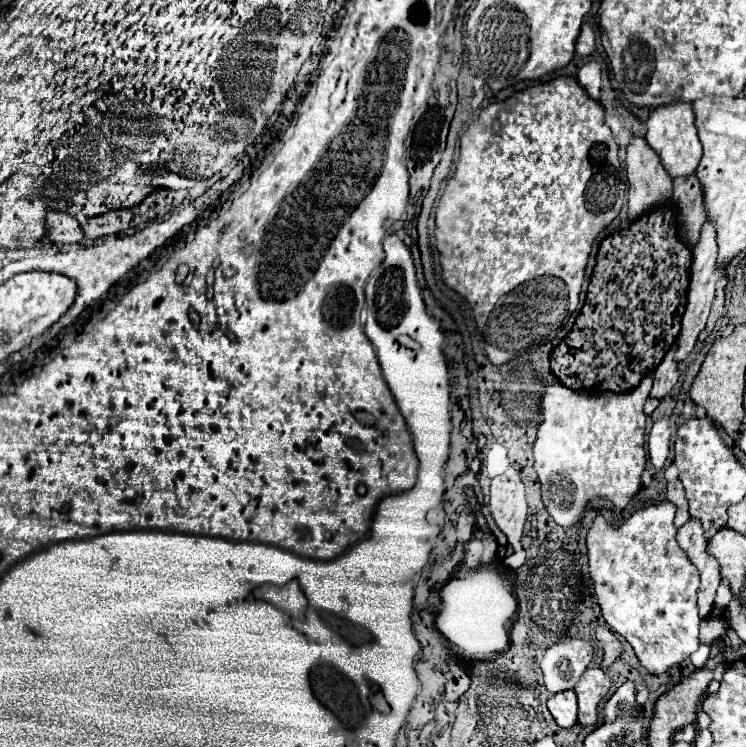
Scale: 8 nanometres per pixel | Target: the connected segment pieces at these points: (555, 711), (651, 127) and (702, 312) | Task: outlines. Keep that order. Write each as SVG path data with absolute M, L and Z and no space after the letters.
M563 691L557 693L555 697L549 697L547 707L553 715L553 719L557 721L559 727L573 727L577 725L577 705L575 705L575 691Z
M677 101L673 105L659 105L651 111L651 117L647 121L647 143L659 153L667 173L671 177L679 175L691 175L695 173L699 161L701 161L701 141L695 127L695 111L691 103Z
M705 221L703 227L701 227L701 235L699 235L699 241L693 249L693 265L691 265L691 283L689 283L689 297L687 297L687 307L685 307L685 313L683 313L683 321L681 321L681 333L677 337L679 341L679 347L677 347L677 361L683 361L695 341L697 341L697 335L703 331L705 323L707 323L707 315L709 315L709 309L711 309L711 303L715 299L715 289L717 289L717 281L725 277L725 269L723 265L719 265L717 261L717 229L713 225L713 221Z

